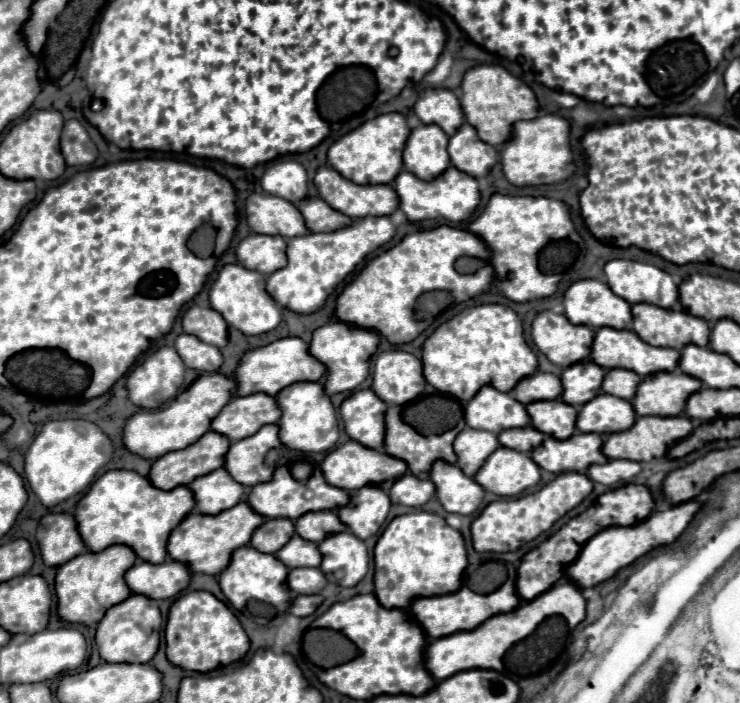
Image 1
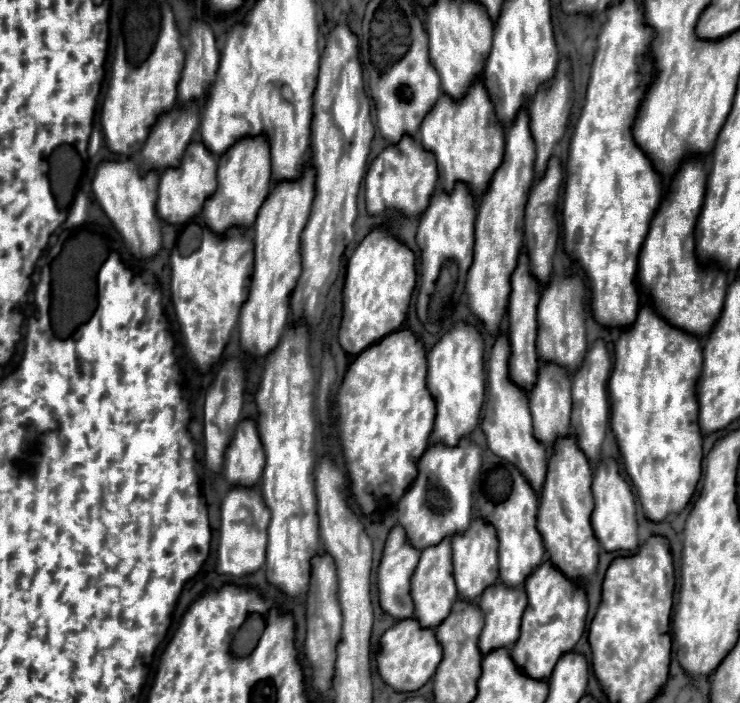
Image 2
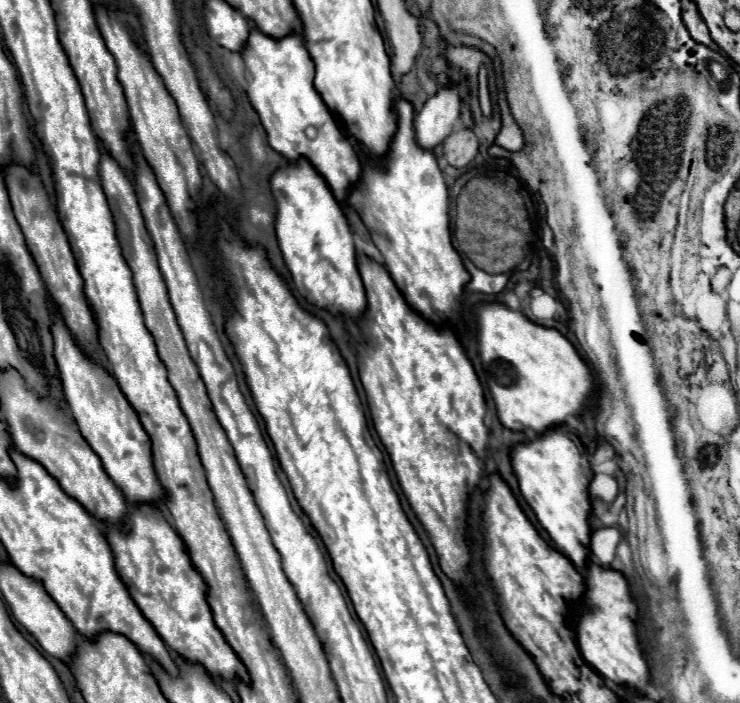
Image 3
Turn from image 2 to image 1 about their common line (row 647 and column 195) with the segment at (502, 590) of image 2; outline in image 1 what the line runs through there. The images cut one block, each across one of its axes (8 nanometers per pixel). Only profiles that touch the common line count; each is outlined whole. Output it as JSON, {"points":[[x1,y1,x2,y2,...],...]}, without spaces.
{"points":[[218,468,206,476,196,478,188,488,194,494,196,512,200,514,220,514,236,506,244,496,244,486,236,484,224,468]]}

